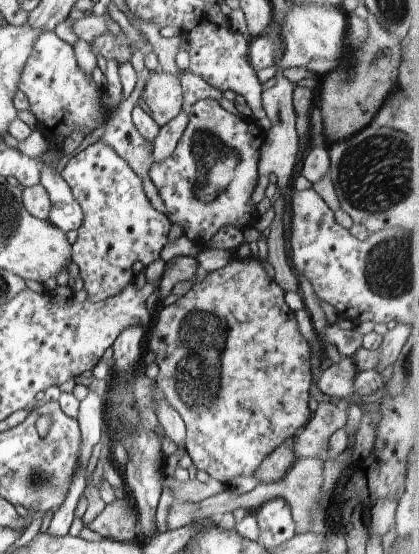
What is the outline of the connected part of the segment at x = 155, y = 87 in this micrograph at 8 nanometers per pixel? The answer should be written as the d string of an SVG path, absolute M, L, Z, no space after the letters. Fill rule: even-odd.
M163 70L150 71L141 96L148 105L150 116L164 127L180 114L183 90L178 76Z

